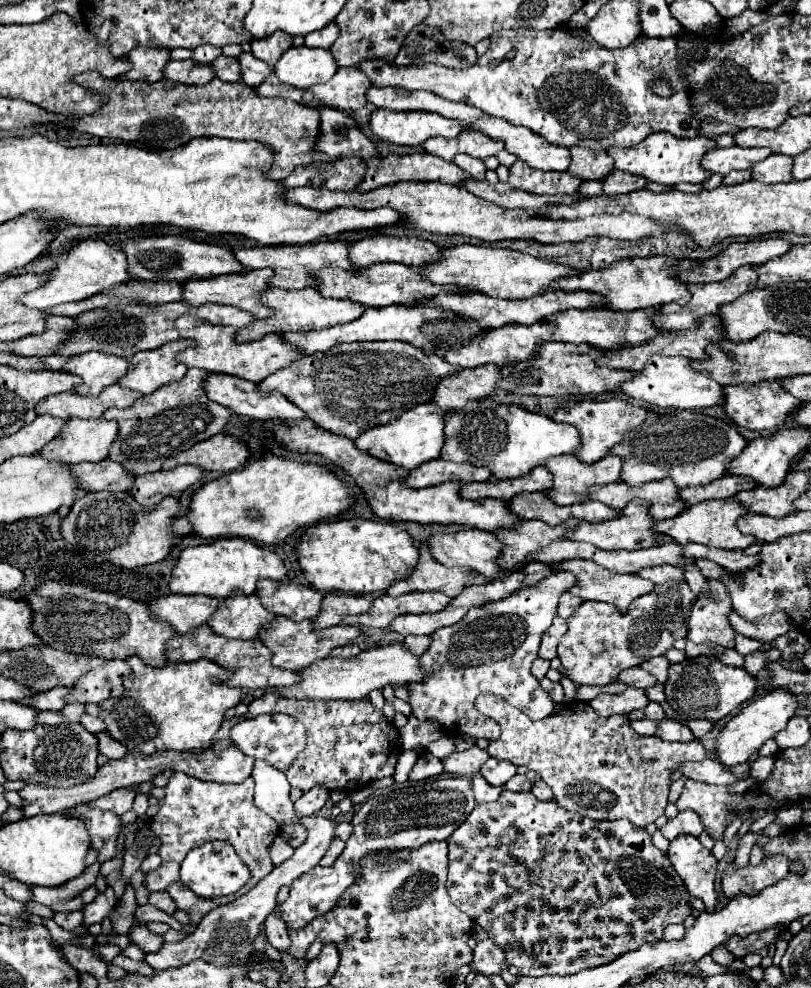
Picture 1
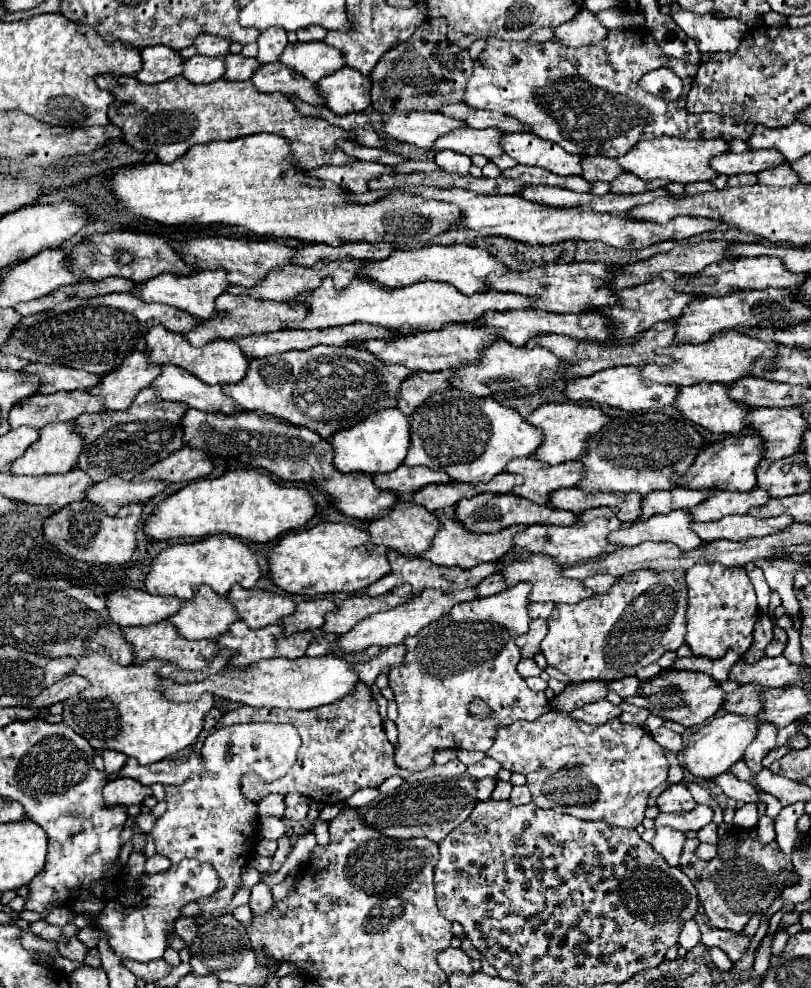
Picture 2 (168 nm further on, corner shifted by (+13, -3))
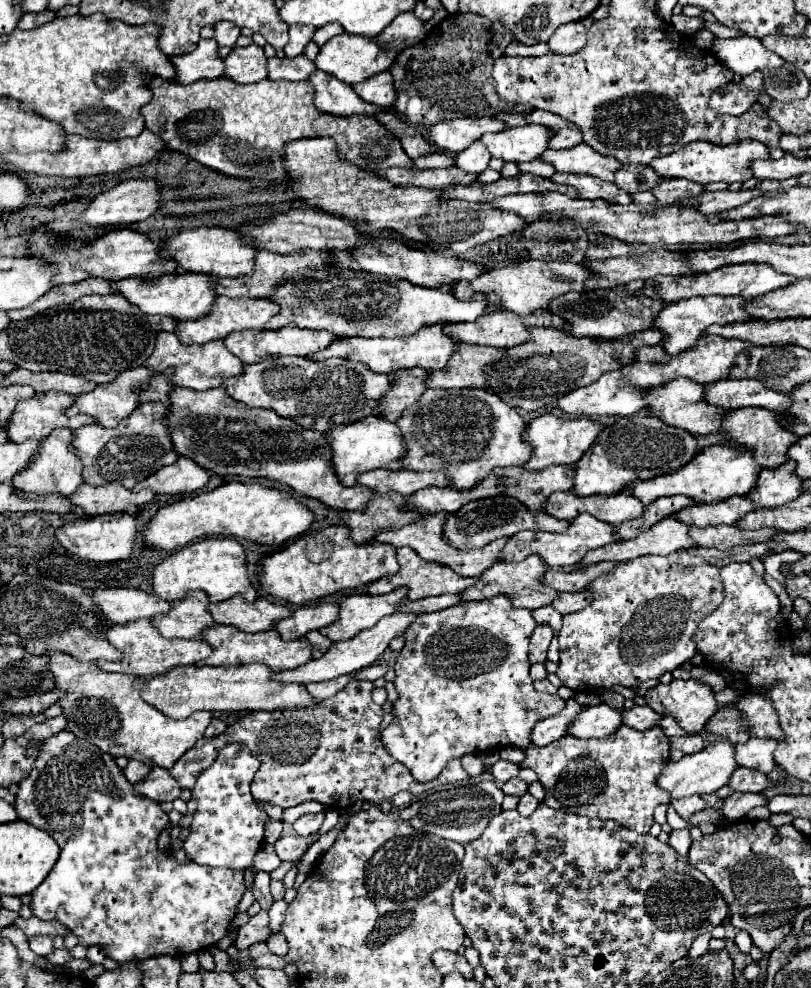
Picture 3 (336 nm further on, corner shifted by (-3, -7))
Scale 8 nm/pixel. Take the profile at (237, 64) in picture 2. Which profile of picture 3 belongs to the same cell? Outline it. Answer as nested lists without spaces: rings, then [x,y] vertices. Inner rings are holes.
[[[304,54],[296,58],[268,58],[268,80],[306,80],[316,66]]]

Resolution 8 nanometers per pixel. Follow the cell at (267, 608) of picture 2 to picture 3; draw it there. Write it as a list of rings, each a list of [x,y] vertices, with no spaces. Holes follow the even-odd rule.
[[[232,596],[230,600],[212,604],[212,616],[216,616],[216,622],[230,624],[252,634],[272,630],[290,614],[292,608],[282,602],[270,602],[266,598],[246,602],[242,596]]]

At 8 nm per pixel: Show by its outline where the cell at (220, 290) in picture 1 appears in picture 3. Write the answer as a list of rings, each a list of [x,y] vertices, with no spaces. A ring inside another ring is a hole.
[[[176,274],[176,276],[160,276],[156,280],[136,280],[136,278],[124,278],[116,282],[116,294],[122,294],[132,304],[136,304],[144,314],[162,314],[162,316],[174,316],[178,320],[198,320],[202,316],[208,316],[212,312],[214,300],[216,300],[216,276],[204,276],[204,274]]]

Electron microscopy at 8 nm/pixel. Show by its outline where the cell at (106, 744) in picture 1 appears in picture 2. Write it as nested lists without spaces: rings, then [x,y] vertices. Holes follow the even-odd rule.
[[[104,750],[102,756],[104,756],[104,770],[106,770],[108,774],[118,772],[118,768],[124,766],[126,760],[128,760],[128,756],[124,756],[124,754],[120,754],[120,752],[108,752],[108,750]]]

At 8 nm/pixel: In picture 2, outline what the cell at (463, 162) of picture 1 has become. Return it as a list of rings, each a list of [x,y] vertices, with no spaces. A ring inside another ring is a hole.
[[[440,150],[436,152],[436,164],[446,170],[446,172],[454,172],[454,174],[468,174],[472,162],[468,156],[460,154],[460,152],[450,152],[450,150]]]

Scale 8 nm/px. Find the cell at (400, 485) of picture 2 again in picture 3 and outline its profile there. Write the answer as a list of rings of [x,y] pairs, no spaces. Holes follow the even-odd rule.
[[[372,470],[360,474],[358,484],[370,486],[376,492],[390,494],[398,492],[402,496],[412,496],[418,490],[430,488],[430,486],[448,486],[448,476],[444,472],[412,472],[412,470]]]

